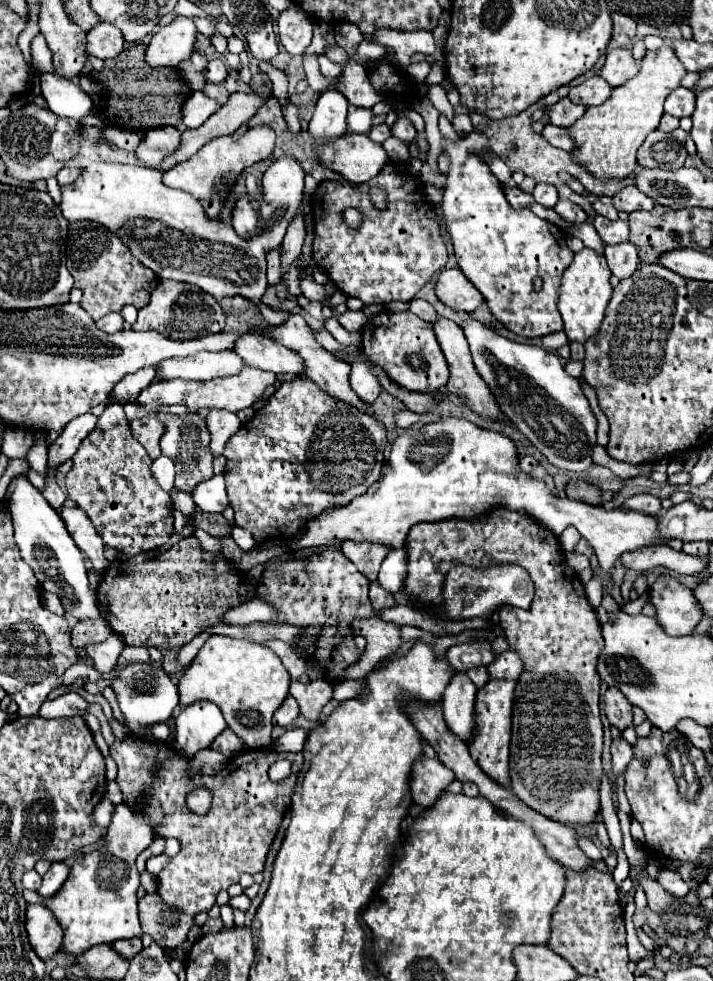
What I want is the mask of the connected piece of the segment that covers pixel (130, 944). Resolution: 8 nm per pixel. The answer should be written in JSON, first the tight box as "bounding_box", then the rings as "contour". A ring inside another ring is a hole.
{"bounding_box":[112,938,142,958],"contour":[[[140,938],[118,940],[118,942],[114,942],[112,946],[114,946],[114,950],[116,950],[120,956],[124,956],[124,958],[132,958],[132,956],[136,956],[136,952],[140,952],[140,948],[142,948],[142,940],[140,940]]]}

